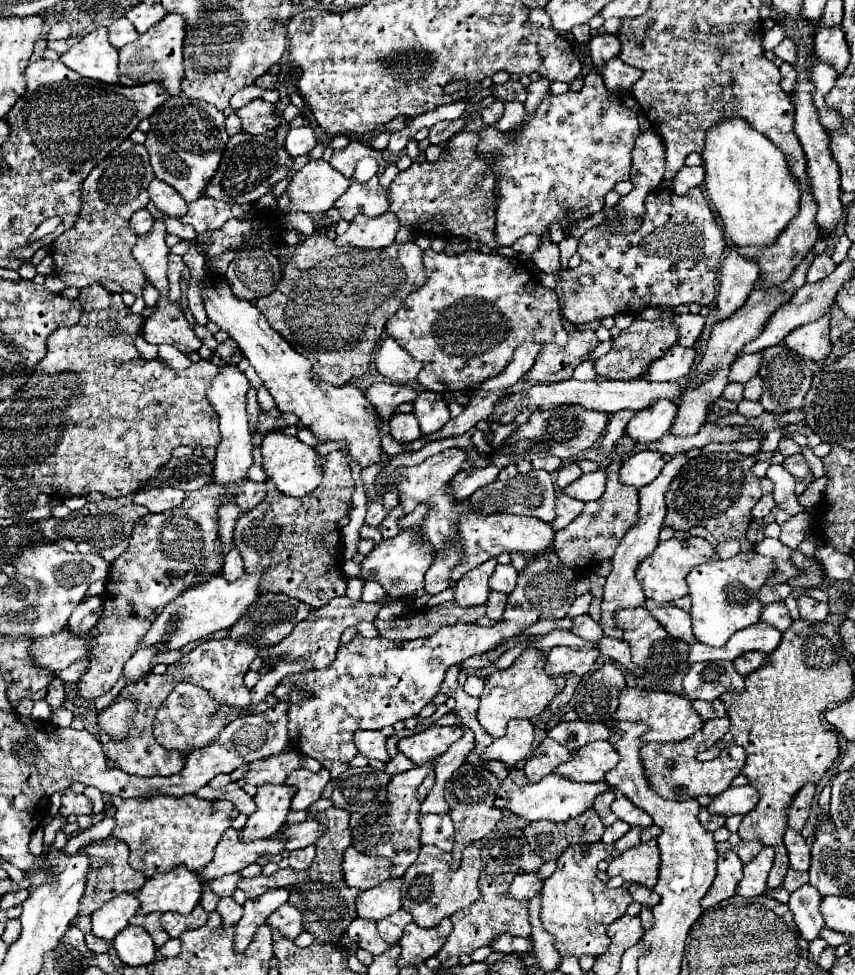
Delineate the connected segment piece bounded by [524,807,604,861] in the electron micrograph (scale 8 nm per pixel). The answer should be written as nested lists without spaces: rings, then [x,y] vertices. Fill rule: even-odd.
[[[592,807],[586,809],[584,815],[578,815],[566,823],[532,821],[524,829],[526,841],[530,843],[532,851],[538,853],[544,861],[558,859],[570,845],[600,841],[602,833],[604,823]]]

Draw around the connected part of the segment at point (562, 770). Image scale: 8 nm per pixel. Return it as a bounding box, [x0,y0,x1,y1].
[556,741,620,783]

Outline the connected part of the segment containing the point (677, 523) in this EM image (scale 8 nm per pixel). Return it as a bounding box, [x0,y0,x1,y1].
[664,453,774,541]

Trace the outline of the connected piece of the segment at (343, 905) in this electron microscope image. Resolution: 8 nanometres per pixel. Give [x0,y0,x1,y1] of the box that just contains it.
[238,807,358,943]

